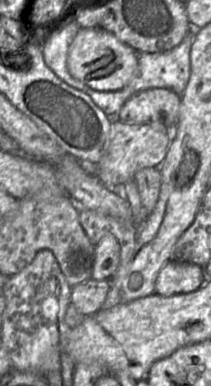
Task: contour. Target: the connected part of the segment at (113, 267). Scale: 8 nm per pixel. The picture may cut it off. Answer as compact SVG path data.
M104 236L95 246L95 257L91 279L110 280L118 269L120 245L115 236Z

